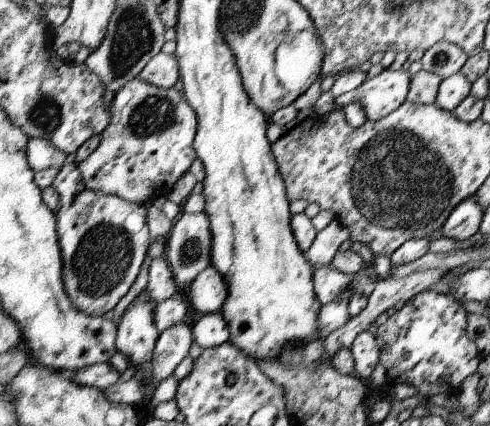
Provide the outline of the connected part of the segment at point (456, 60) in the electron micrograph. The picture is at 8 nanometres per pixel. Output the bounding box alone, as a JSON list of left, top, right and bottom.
[420,41,468,79]

